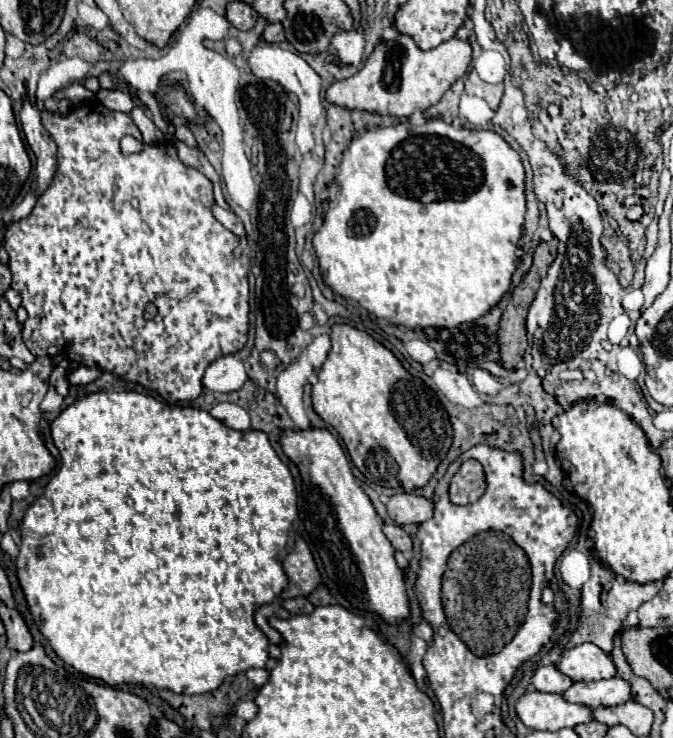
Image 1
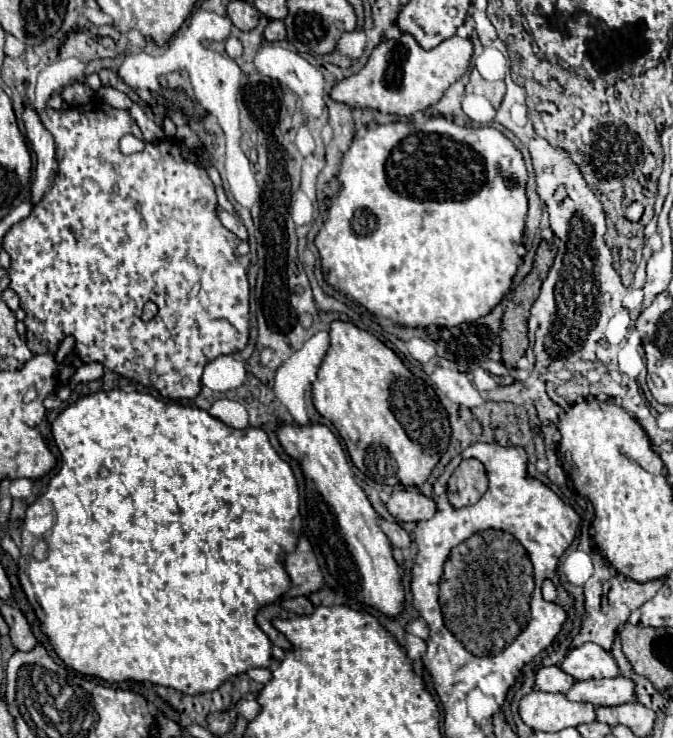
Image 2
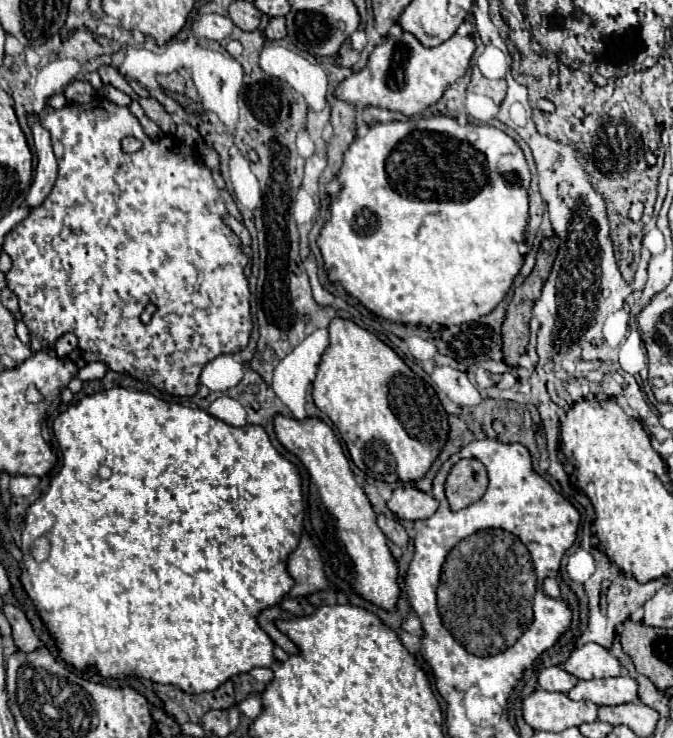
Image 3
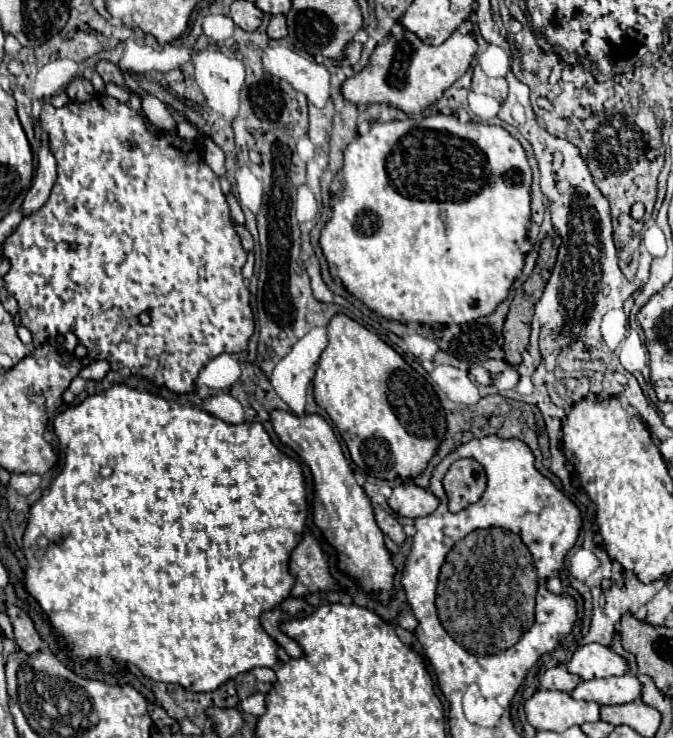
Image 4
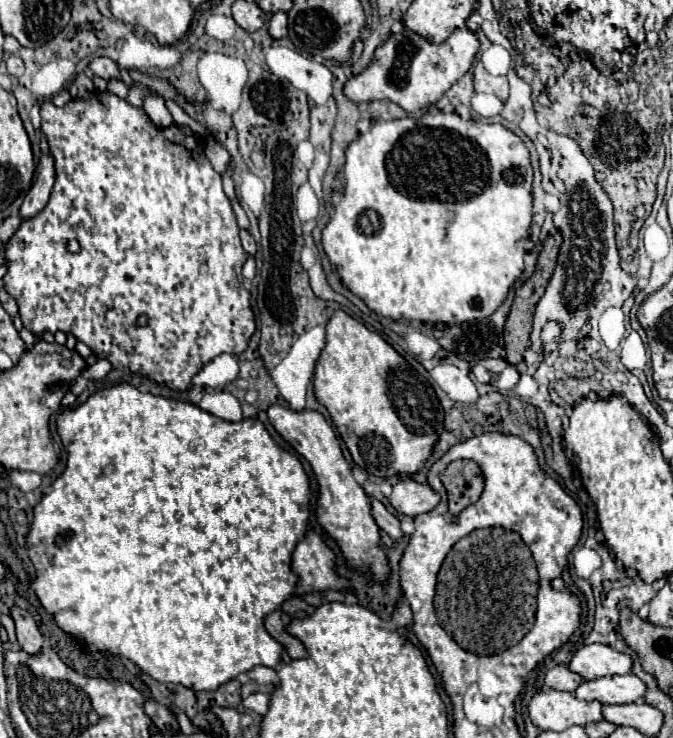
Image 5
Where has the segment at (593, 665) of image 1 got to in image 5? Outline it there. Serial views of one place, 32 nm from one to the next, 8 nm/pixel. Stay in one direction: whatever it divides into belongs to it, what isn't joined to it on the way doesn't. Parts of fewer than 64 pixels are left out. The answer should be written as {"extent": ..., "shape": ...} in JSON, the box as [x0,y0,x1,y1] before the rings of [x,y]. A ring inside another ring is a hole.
{"extent":[568,644,632,680],"shape":[[[588,644],[574,654],[568,668],[584,680],[596,680],[612,674],[628,674],[632,660],[628,654],[620,654],[606,644]]]}

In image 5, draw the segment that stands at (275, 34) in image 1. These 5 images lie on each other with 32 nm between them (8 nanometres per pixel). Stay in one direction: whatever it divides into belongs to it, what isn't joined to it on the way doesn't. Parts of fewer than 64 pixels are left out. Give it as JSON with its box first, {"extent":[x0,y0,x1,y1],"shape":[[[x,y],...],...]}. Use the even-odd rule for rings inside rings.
{"extent":[268,12,288,38],"shape":[[[278,12],[278,14],[274,14],[272,18],[270,18],[270,24],[268,24],[268,32],[270,32],[270,36],[272,38],[284,38],[286,34],[288,34],[288,30],[286,30],[286,14],[284,12]]]}

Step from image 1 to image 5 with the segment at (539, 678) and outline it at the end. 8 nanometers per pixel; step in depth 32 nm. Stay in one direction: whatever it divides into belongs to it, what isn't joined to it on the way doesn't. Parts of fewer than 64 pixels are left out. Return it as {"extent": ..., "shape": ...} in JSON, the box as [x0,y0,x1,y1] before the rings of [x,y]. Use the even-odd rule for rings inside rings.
{"extent":[544,664,582,692],"shape":[[[560,664],[554,666],[552,670],[546,672],[544,676],[544,686],[552,688],[552,690],[564,690],[564,692],[574,692],[574,688],[578,688],[578,684],[582,682],[582,678],[574,672],[568,670],[568,666]]]}

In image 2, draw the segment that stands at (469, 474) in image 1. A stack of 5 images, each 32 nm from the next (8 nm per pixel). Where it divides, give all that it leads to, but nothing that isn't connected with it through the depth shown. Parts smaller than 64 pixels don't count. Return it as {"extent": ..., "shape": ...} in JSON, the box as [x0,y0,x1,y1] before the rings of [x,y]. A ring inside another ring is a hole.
{"extent":[448,458,488,508],"shape":[[[474,458],[462,460],[460,466],[454,470],[452,478],[448,480],[448,500],[454,508],[462,508],[478,502],[486,488],[488,480],[484,466]]]}

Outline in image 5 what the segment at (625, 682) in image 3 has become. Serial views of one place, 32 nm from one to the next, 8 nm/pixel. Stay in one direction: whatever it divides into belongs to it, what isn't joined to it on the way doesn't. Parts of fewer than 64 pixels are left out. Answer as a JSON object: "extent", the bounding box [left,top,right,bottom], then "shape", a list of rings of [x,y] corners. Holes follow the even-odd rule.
{"extent":[574,674,646,704],"shape":[[[622,674],[582,682],[574,690],[574,696],[580,700],[598,700],[602,704],[628,704],[642,700],[644,692],[646,686],[636,674]]]}

